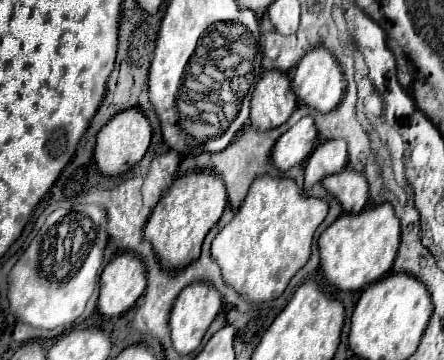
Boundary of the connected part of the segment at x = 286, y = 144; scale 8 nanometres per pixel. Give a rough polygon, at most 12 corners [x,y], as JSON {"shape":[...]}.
{"shape":[[310,116],[286,130],[272,160],[286,172],[304,162],[318,142]]}

